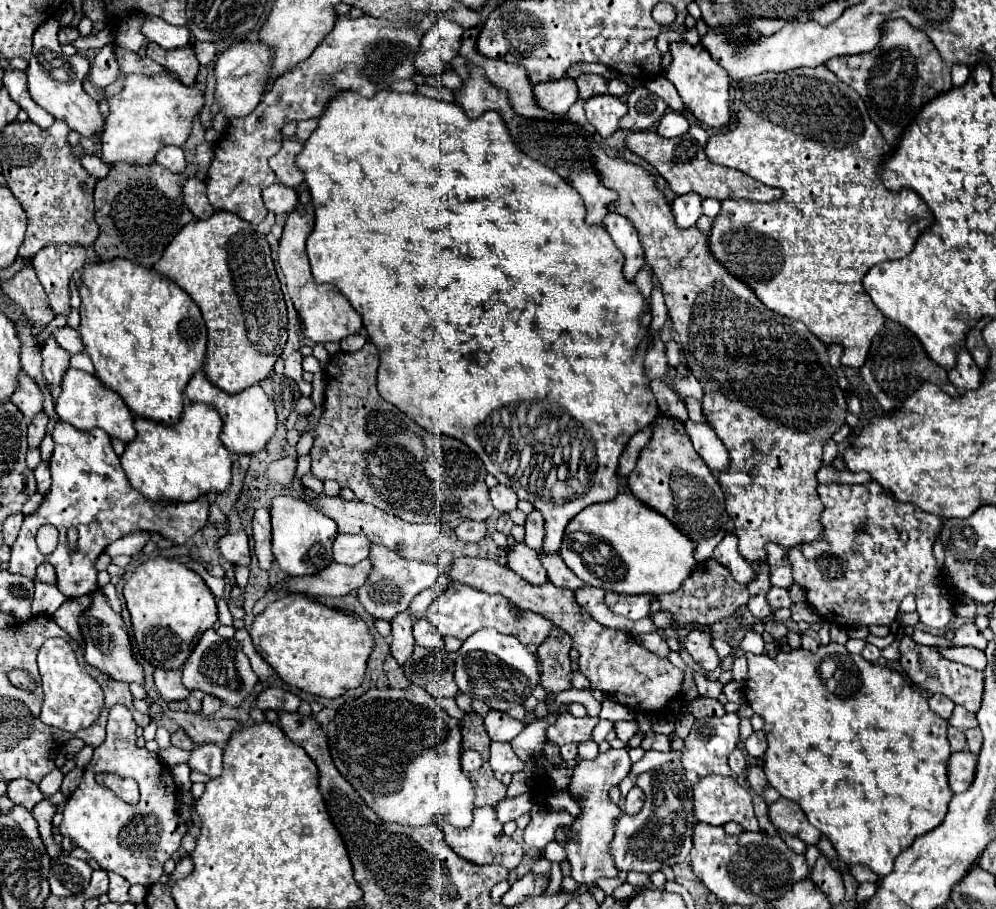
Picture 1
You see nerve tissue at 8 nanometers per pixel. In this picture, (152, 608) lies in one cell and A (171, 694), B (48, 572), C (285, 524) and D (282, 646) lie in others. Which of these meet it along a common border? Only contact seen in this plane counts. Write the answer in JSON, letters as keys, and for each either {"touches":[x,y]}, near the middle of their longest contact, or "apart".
{"A":{"touches":[168,669]},"B":"apart","C":"apart","D":"apart"}

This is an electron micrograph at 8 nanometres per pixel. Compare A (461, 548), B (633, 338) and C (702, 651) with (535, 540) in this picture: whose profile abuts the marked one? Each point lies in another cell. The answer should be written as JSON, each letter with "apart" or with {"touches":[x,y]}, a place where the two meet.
{"A":"apart","B":{"touches":[543,525]},"C":"apart"}

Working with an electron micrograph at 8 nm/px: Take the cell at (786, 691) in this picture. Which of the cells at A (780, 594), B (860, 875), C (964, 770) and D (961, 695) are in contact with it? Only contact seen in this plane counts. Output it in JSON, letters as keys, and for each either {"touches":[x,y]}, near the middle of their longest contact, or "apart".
{"A":"apart","B":{"touches":[867,867]},"C":{"touches":[947,774]},"D":{"touches":[912,682]}}

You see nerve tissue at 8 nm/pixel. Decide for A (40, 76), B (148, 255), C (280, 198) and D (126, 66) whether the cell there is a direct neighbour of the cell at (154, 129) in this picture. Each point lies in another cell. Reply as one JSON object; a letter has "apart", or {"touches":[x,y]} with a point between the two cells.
{"A":{"touches":[103,128]},"B":{"touches":[133,163]},"C":"apart","D":{"touches":[144,73]}}

